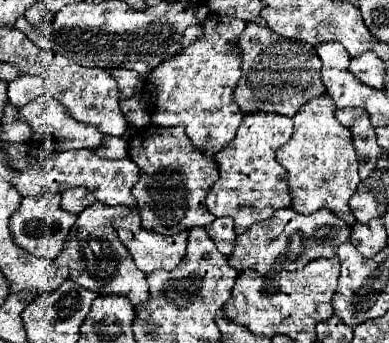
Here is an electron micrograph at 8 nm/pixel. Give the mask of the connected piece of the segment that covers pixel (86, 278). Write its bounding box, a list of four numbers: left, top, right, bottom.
[55,202,149,306]

